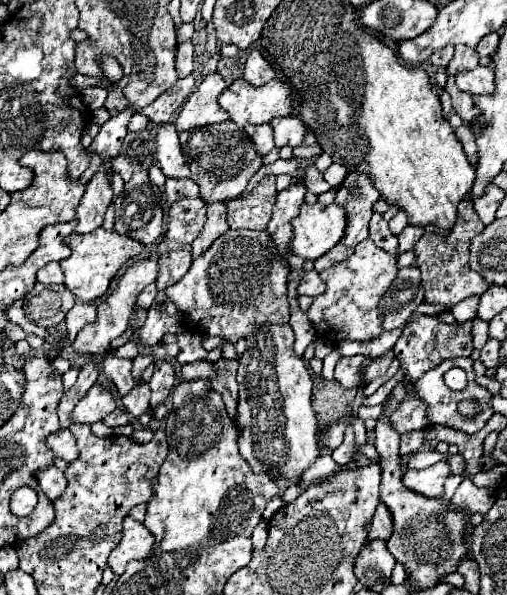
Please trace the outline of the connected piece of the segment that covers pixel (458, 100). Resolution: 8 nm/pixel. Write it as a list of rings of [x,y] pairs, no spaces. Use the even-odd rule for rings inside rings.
[[[449,77],[449,79],[447,79],[445,89],[447,89],[449,95],[451,95],[453,109],[461,115],[461,119],[463,119],[465,123],[471,121],[473,117],[477,117],[477,109],[473,107],[473,95],[469,95],[469,93],[457,89],[457,85],[455,85],[455,77]]]

